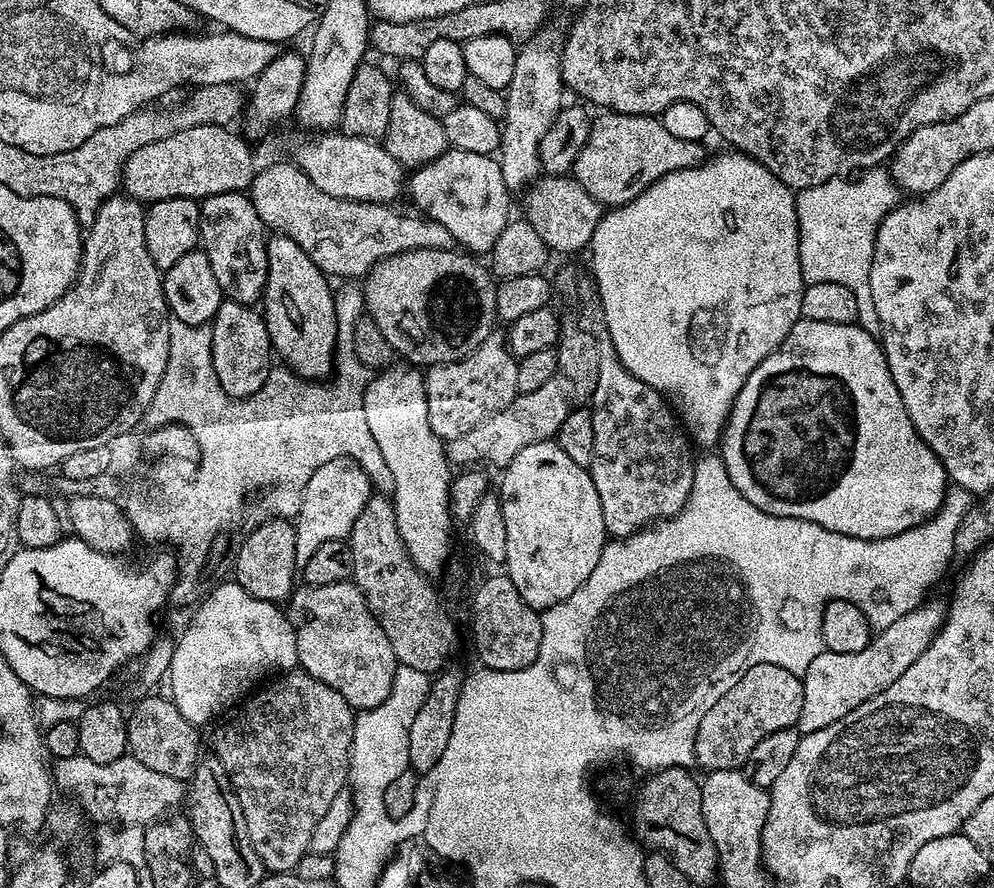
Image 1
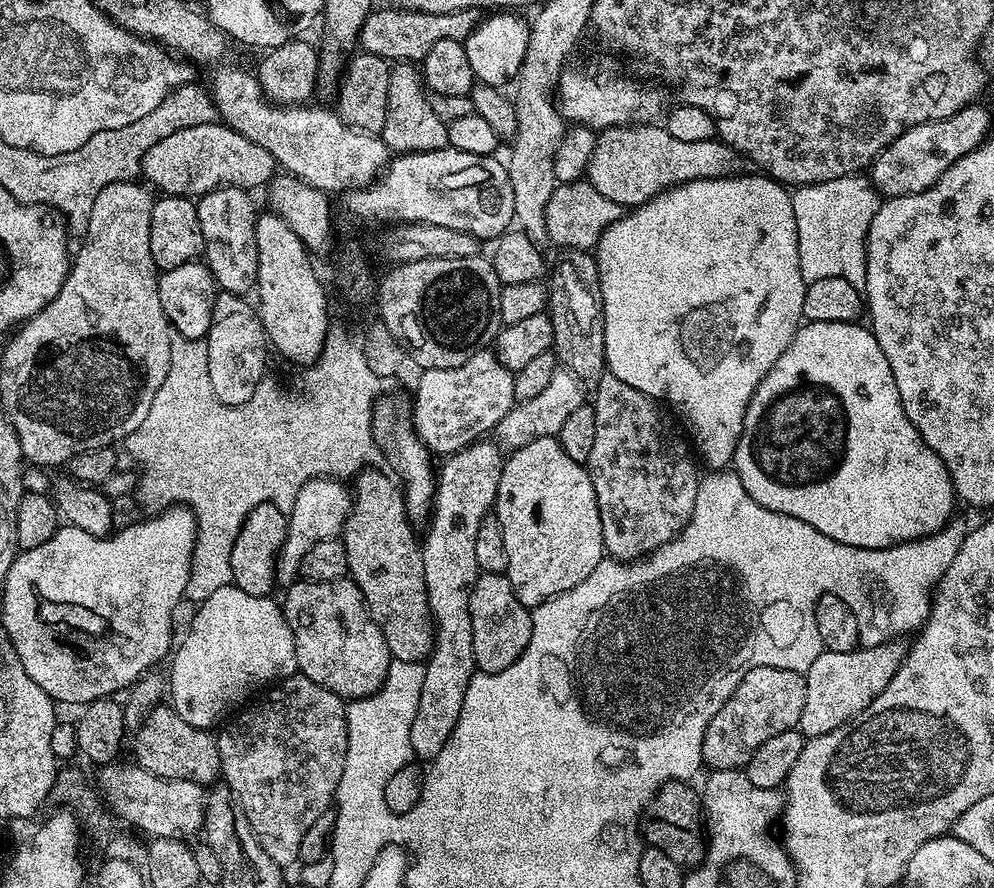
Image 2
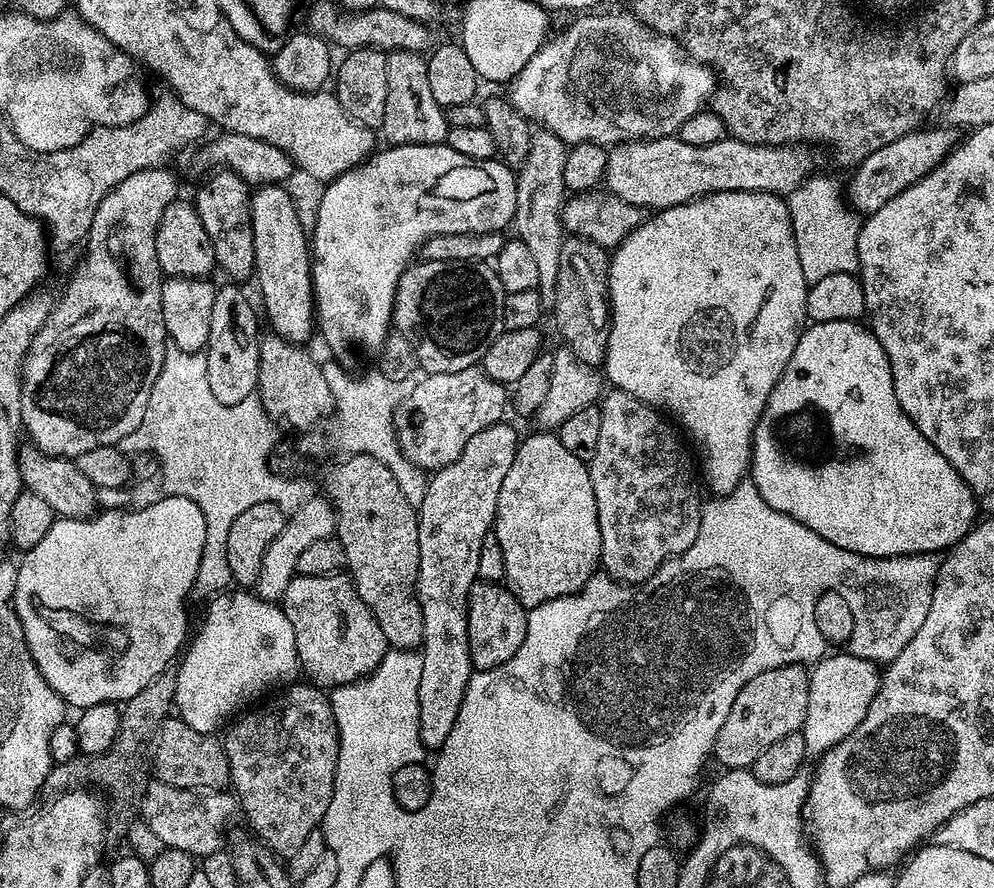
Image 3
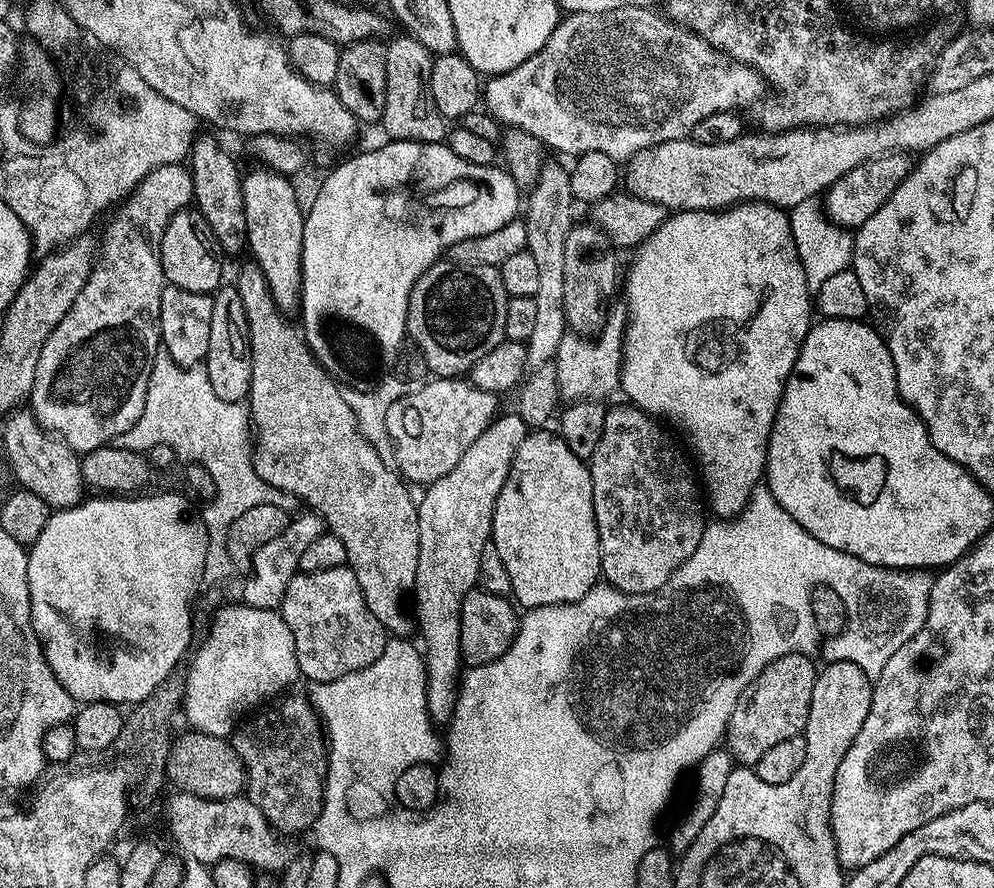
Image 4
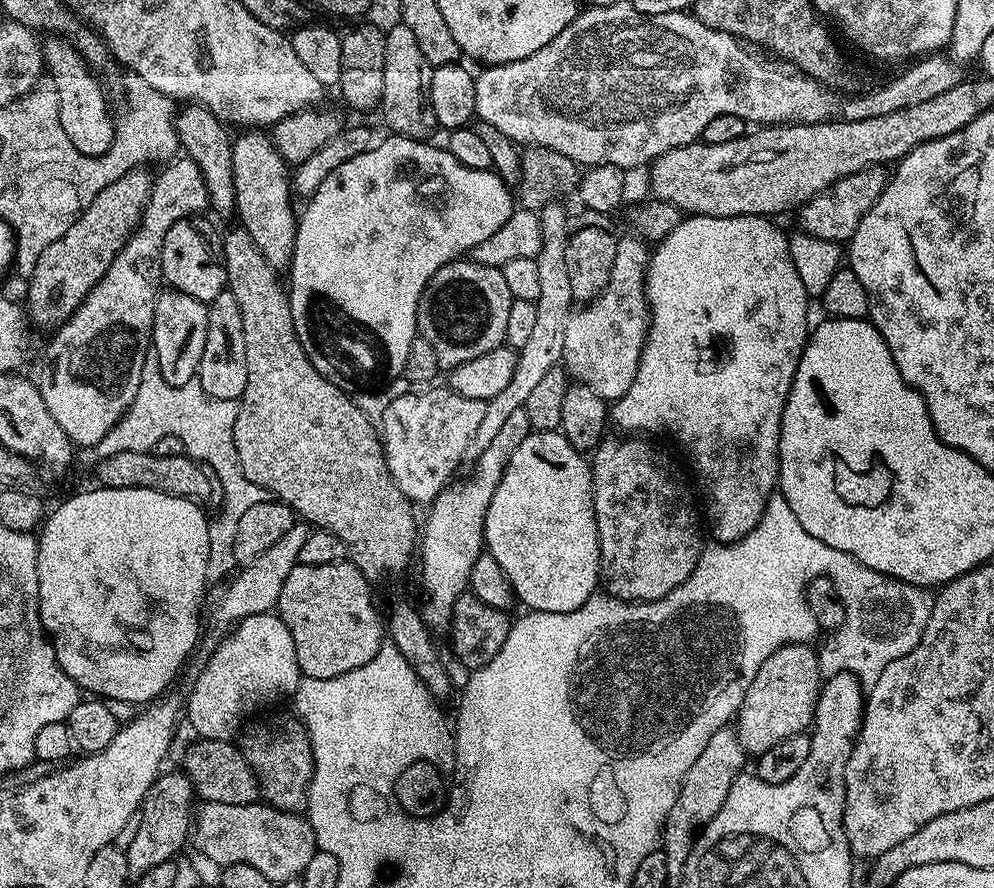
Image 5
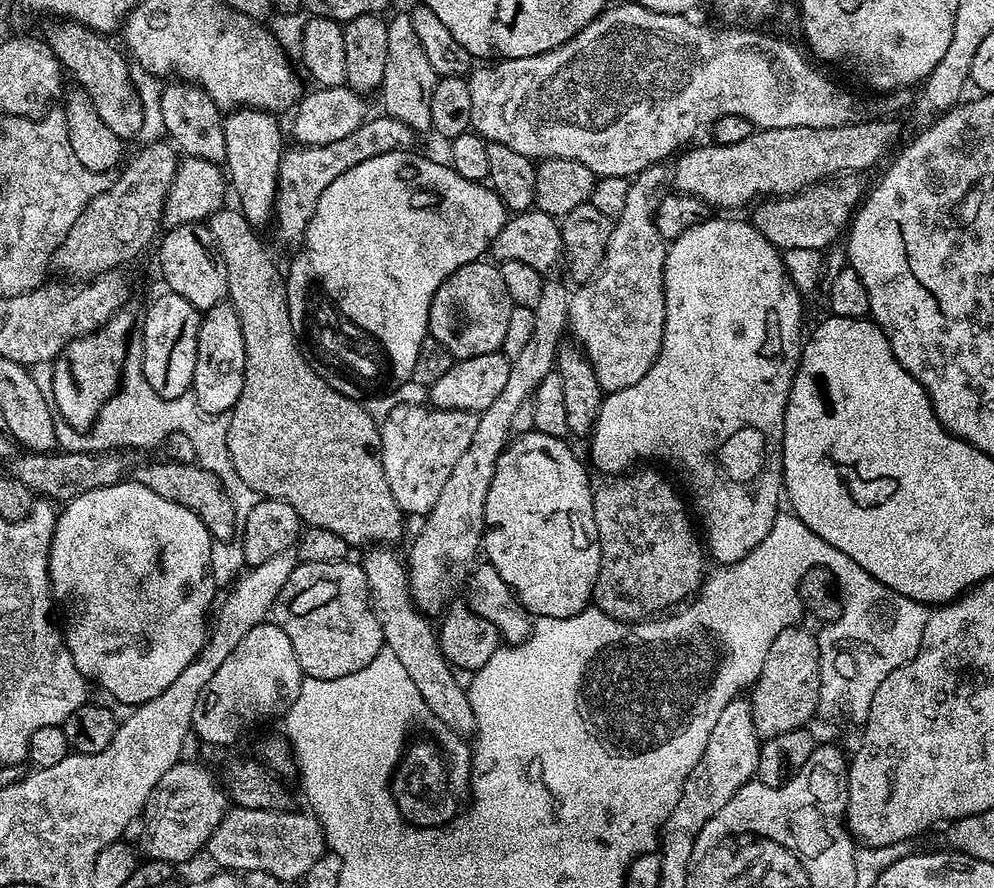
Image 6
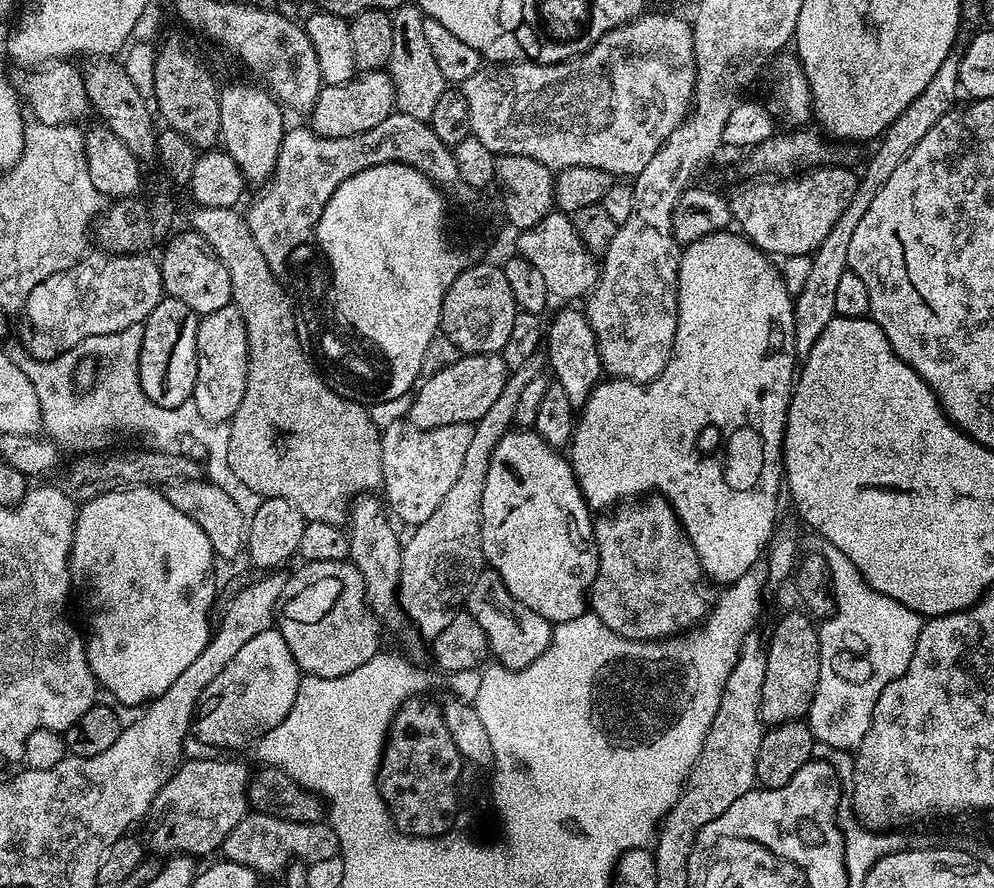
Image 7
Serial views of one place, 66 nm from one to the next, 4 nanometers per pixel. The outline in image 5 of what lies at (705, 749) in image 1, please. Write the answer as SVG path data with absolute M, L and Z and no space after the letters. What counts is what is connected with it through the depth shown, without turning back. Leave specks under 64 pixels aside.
M811 643L782 644L754 674L754 682L742 698L742 706L734 717L734 727L745 753L758 758L770 746L778 746L782 738L799 732L807 733L816 719L816 707L822 687L822 673L817 649Z

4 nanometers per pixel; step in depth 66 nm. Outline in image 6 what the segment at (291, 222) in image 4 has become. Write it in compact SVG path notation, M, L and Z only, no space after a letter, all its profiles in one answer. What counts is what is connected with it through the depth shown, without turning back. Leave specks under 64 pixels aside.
M237 108L235 110L229 111L227 115L224 116L224 133L226 134L226 158L224 159L224 164L226 165L226 176L230 181L231 191L234 193L236 191L235 203L238 205L240 212L245 216L251 223L253 228L260 230L263 229L263 224L273 219L276 210L276 192L280 189L280 158L284 155L286 151L286 143L284 144L284 136L286 140L286 132L280 129L280 124L275 115L270 112L260 112L256 108Z

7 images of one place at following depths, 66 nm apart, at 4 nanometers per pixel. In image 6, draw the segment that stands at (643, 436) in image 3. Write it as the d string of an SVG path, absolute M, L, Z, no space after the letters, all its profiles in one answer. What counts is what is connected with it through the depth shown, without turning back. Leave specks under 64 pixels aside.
M640 466L635 470L613 475L592 493L594 522L598 526L600 543L600 569L592 591L592 600L595 607L610 614L610 618L615 620L639 622L667 613L673 606L679 606L695 597L706 575L706 548L698 532L696 537L696 532L692 529L693 513L690 508L688 513L675 486L662 473L655 472L652 468L655 467Z

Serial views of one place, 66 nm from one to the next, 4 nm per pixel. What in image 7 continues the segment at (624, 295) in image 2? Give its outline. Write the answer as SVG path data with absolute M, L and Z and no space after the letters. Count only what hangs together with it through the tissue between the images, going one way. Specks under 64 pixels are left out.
M739 231L715 232L698 242L687 245L680 253L678 270L678 330L670 362L666 370L651 384L636 384L632 380L615 378L601 379L590 398L579 409L576 433L570 445L570 463L578 486L589 509L611 510L621 503L622 498L640 498L656 493L672 503L676 517L684 525L684 533L698 554L705 577L717 580L720 586L733 584L761 563L766 549L774 539L776 528L776 503L782 496L784 475L784 423L788 421L788 407L792 401L792 389L798 375L798 357L794 338L794 297L786 290L777 261L767 252L748 241Z

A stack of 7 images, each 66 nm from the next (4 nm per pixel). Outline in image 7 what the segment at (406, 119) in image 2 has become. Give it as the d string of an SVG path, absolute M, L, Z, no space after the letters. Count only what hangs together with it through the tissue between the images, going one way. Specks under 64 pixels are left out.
M406 2L391 13L391 18L393 49L390 50L386 71L395 86L395 109L419 121L431 121L435 103L447 91L448 83L442 78L442 70L436 65L434 54L427 45L422 25L425 16L415 3Z

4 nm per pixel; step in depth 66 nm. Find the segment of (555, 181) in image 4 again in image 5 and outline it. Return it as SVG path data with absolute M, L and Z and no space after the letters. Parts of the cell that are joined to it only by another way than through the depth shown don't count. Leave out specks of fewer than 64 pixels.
M553 202L545 205L538 212L540 225L542 226L542 250L536 256L539 273L539 293L535 301L538 310L538 318L526 342L526 346L518 349L514 374L510 377L510 382L506 385L506 390L499 394L494 394L494 398L486 401L486 414L482 417L482 423L478 426L478 434L468 447L468 456L475 458L481 456L498 438L498 432L502 430L502 425L508 420L514 410L523 408L526 398L530 398L530 393L534 391L536 384L545 374L557 368L563 361L564 347L566 346L566 322L570 314L574 311L574 301L570 290L570 274L566 271L566 238L568 237L569 209L562 206L563 203Z

